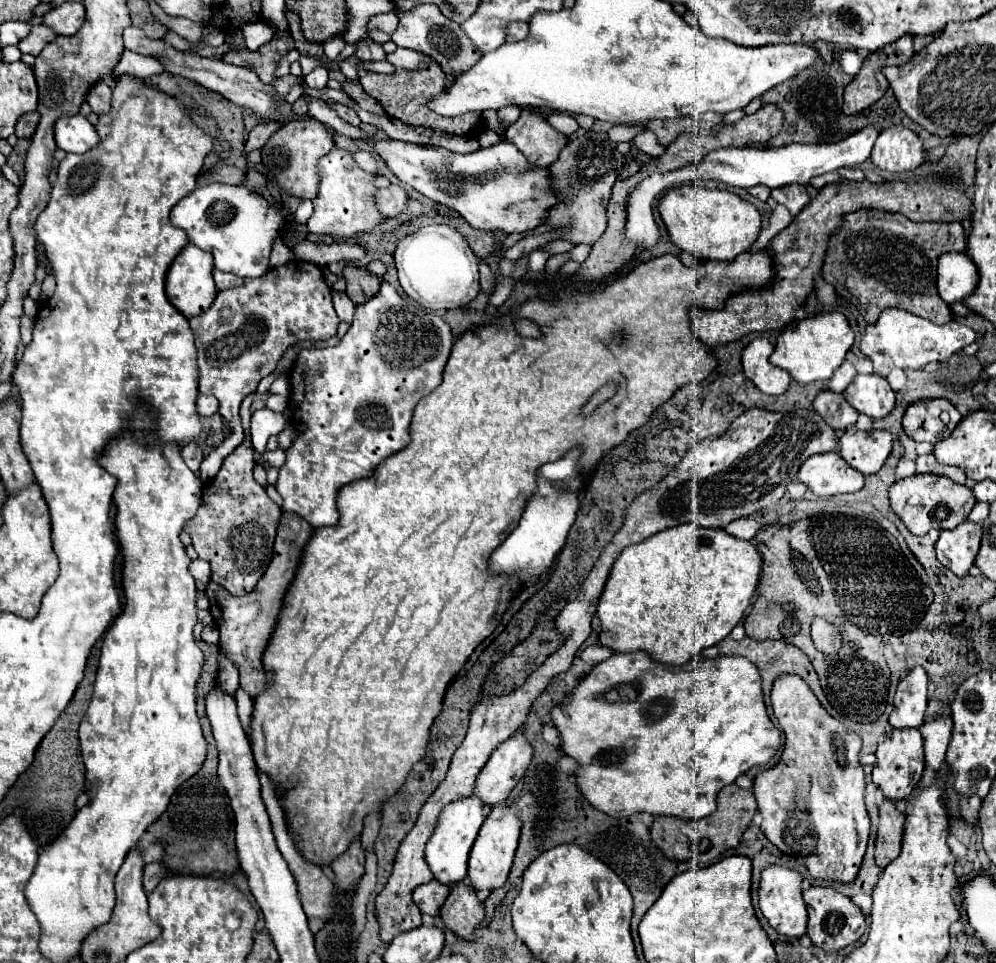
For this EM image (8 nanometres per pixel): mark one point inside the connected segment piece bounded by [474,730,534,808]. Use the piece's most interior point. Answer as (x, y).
(509, 761)

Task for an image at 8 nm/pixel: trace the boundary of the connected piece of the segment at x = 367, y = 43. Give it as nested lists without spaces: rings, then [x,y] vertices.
[[[362,38],[356,44],[356,56],[358,58],[364,58],[364,62],[380,62],[380,60],[386,60],[386,52],[382,50],[382,46],[376,44],[370,38]]]

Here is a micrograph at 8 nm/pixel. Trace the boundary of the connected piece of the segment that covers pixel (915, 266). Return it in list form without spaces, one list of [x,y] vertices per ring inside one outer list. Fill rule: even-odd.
[[[856,210],[844,214],[842,228],[830,238],[826,260],[822,266],[822,276],[830,282],[836,292],[848,298],[852,304],[860,306],[860,314],[868,324],[876,322],[884,308],[902,308],[934,324],[946,324],[952,320],[948,304],[936,294],[936,258],[942,252],[964,252],[966,232],[960,222],[912,222],[902,214],[892,214],[884,210]],[[872,270],[878,270],[872,274]],[[884,274],[892,274],[898,284],[888,284]],[[874,278],[872,286],[868,280]],[[880,278],[880,280],[876,280]]]

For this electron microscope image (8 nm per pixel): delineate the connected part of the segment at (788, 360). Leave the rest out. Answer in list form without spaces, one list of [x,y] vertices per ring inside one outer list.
[[[820,312],[812,318],[804,318],[786,326],[778,336],[770,362],[784,368],[800,384],[810,384],[814,380],[832,378],[834,370],[844,362],[844,356],[852,344],[854,332],[848,324],[848,318],[842,312]]]

